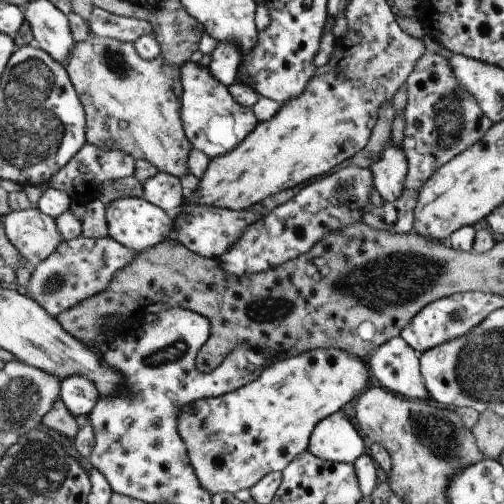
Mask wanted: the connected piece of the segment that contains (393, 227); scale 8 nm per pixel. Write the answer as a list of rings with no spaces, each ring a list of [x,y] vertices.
[[[424,53],[405,84],[408,86],[409,97],[404,110],[406,127],[401,145],[408,163],[404,190],[393,201],[384,201],[380,206],[371,202],[366,204],[362,218],[370,228],[392,234],[412,232],[413,208],[424,183],[436,169],[467,151],[473,144],[480,143],[486,132],[493,127],[493,122],[483,113],[477,100],[456,78],[449,60],[437,53]]]

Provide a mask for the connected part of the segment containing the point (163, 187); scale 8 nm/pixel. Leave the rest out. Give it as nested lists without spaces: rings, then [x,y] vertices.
[[[164,171],[157,173],[143,184],[143,199],[159,206],[172,219],[184,204],[187,193],[180,179]]]

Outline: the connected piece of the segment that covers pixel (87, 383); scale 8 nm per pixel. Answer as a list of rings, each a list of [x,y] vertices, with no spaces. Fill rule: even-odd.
[[[70,375],[61,379],[59,399],[74,416],[88,416],[100,398],[93,380],[84,375]]]

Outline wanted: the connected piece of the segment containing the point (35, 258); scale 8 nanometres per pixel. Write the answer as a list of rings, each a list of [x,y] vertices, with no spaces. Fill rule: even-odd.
[[[38,207],[10,211],[8,214],[1,215],[1,221],[7,239],[18,249],[22,258],[24,258],[24,264],[30,264],[31,270],[41,260],[48,258],[48,255],[51,255],[64,239],[56,226],[55,220],[42,213]]]

